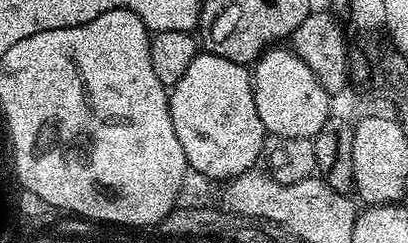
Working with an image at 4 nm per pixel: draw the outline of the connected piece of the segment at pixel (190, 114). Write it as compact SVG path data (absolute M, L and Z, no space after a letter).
M206 51L196 52L193 63L181 79L170 90L171 118L173 131L177 131L177 143L181 143L181 151L185 151L185 159L192 170L195 169L203 177L211 181L226 183L233 177L250 173L260 164L263 156L265 130L261 123L261 115L257 115L255 102L255 86L248 66L238 65L221 55L213 55Z

